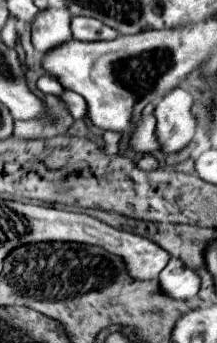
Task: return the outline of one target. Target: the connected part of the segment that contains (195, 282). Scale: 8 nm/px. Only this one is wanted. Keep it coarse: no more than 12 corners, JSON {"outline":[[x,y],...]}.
{"outline":[[178,257],[158,277],[174,299],[192,299],[200,277]]}

